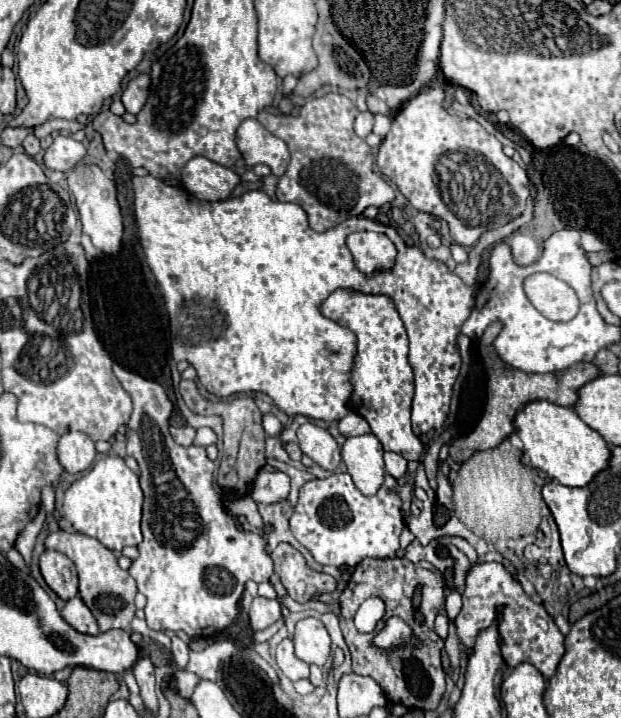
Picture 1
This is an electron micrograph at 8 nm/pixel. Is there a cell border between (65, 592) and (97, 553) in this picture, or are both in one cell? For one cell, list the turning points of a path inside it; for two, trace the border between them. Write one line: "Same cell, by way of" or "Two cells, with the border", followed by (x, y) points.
Two cells, with the border (43, 549), (57, 550), (57, 552), (65, 554), (65, 556), (68, 556), (75, 563), (79, 579), (78, 595)

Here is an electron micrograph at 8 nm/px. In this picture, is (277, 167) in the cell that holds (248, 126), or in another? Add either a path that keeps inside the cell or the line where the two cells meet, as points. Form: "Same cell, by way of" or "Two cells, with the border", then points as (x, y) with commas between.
Same cell, by way of (264, 157)

